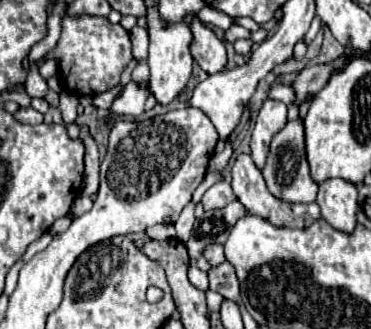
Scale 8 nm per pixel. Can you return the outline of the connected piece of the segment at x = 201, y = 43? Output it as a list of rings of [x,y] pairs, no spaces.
[[[195,18],[189,24],[193,33],[193,41],[189,51],[193,59],[199,63],[201,69],[205,69],[209,75],[219,73],[227,65],[227,55],[225,55],[225,45],[199,18]]]

